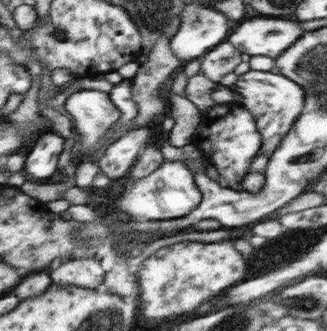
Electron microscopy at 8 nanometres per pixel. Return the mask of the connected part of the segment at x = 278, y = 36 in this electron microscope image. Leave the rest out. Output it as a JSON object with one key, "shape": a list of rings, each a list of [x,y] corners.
{"shape":[[[252,18],[246,20],[242,24],[238,24],[238,30],[228,38],[228,40],[240,52],[246,53],[250,56],[271,56],[275,60],[279,56],[295,44],[295,42],[306,32],[302,30],[298,22],[292,20],[278,20],[278,18]]]}

